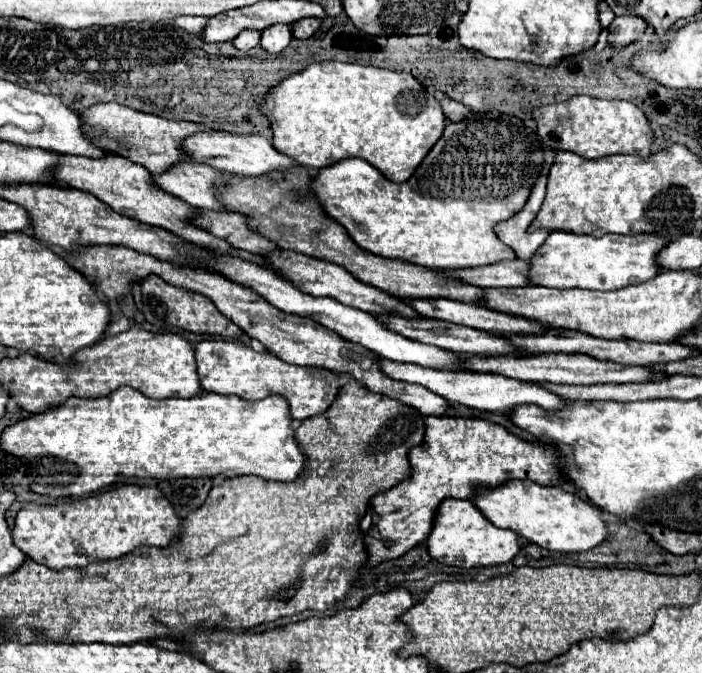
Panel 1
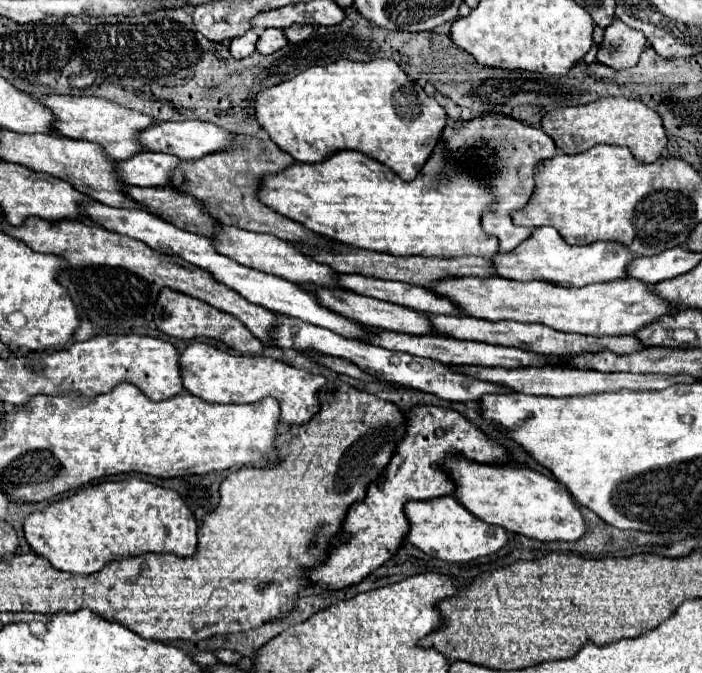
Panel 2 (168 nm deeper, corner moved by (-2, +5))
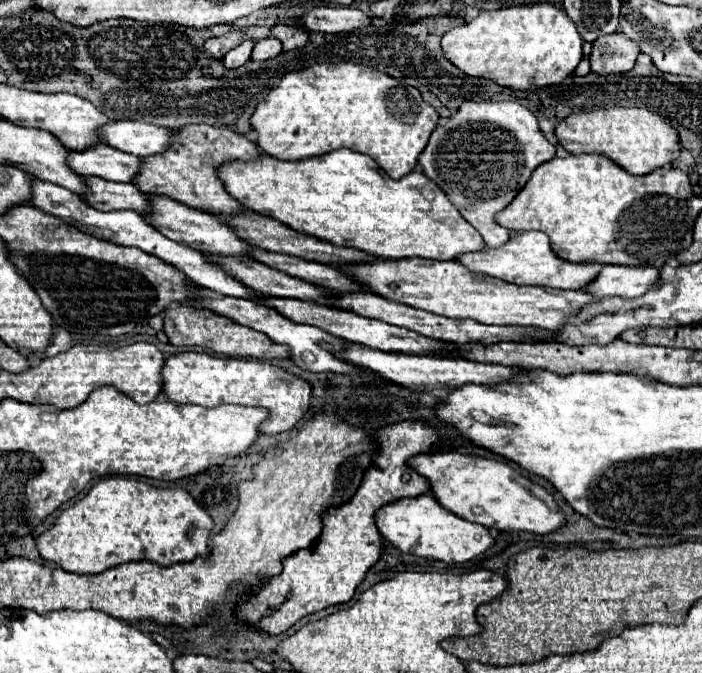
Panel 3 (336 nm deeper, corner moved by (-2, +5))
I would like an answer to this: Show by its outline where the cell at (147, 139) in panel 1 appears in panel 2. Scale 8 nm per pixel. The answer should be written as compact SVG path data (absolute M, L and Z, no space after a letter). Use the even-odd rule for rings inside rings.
M40 95L38 97L44 107L48 107L54 115L54 131L70 137L70 139L84 139L90 143L96 143L104 147L104 155L120 161L120 159L130 159L138 151L144 151L140 143L136 141L136 133L146 129L148 125L154 123L152 117L142 115L138 111L120 107L108 99L98 99L98 97L76 97L76 95Z

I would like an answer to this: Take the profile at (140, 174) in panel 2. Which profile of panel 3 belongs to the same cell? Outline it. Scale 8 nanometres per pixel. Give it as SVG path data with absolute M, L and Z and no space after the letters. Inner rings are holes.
M100 143L100 147L92 147L92 151L70 153L68 163L72 171L84 177L96 175L108 181L132 183L142 167L142 157Z

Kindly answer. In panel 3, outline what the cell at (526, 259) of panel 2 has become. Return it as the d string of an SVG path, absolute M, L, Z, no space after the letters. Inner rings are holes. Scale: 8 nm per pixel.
M542 231L514 233L512 239L504 243L504 247L464 253L458 261L474 273L488 273L490 277L498 277L516 285L542 285L554 289L584 289L598 277L600 269L604 267L602 263L570 263L566 259L560 259L554 253L548 235L544 235Z

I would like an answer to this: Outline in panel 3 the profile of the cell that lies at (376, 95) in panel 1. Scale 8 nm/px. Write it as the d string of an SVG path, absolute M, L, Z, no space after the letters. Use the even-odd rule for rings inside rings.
M350 61L338 65L320 63L304 71L292 71L268 93L262 103L258 103L254 115L250 117L250 123L258 133L258 147L282 161L320 157L340 147L348 147L372 157L392 179L400 179L418 165L418 157L424 151L430 133L436 129L440 115L422 99L418 89L396 85L394 81L394 77L382 71Z

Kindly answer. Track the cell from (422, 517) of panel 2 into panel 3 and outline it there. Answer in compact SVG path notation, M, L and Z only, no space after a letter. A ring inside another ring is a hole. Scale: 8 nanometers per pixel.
M432 495L398 499L376 513L376 523L384 539L388 539L402 553L412 553L418 557L432 557L444 563L464 563L494 545L492 535L486 527L470 523L452 511L440 507Z

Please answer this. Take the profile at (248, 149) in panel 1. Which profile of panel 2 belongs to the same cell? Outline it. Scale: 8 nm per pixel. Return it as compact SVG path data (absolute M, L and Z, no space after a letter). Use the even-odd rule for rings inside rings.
M170 121L170 123L152 123L148 131L140 131L140 143L148 147L148 151L164 151L176 155L178 159L200 159L208 153L222 151L232 143L232 137L222 127L206 121Z

